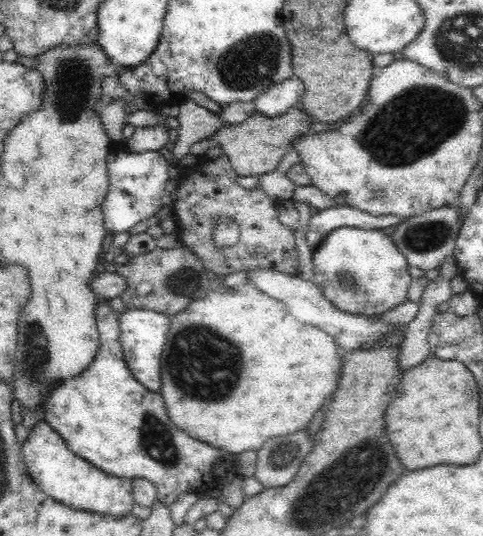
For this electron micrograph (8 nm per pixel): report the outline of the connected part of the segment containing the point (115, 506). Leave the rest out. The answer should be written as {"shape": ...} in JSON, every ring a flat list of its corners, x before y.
{"shape":[[37,421,21,445,24,465,42,492,74,510,124,518,132,512,132,483,129,478,112,476,74,454,64,439,46,421]]}

